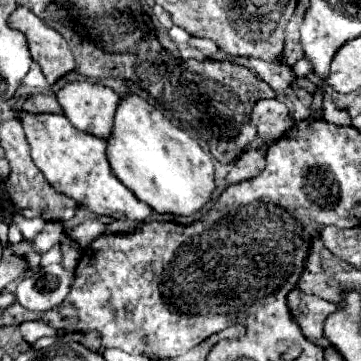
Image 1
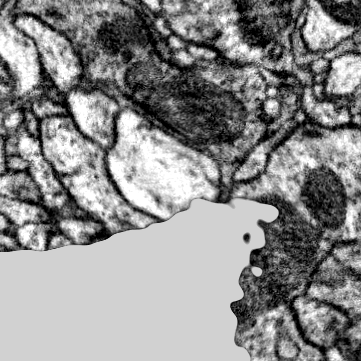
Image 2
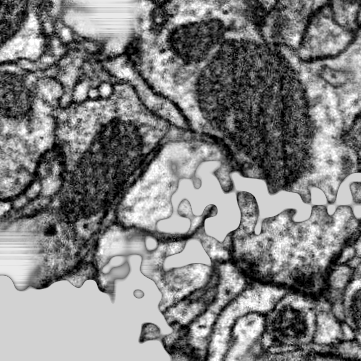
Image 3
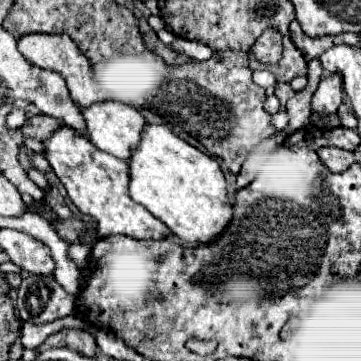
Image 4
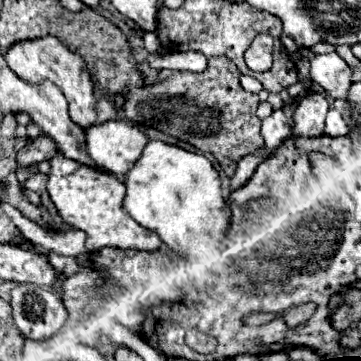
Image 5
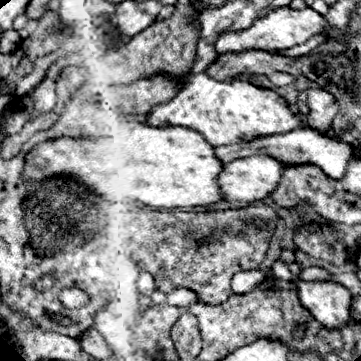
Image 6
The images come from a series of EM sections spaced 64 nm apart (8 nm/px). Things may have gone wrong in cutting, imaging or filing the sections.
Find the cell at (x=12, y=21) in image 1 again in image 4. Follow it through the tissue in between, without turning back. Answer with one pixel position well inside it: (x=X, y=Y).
(x=59, y=54)

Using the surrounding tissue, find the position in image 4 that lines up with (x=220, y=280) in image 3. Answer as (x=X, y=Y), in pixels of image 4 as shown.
(x=82, y=222)

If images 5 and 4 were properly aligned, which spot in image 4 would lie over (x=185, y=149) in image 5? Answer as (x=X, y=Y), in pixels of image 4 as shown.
(x=193, y=146)

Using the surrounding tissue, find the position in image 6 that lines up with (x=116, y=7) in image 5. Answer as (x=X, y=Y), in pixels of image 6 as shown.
(x=342, y=286)

